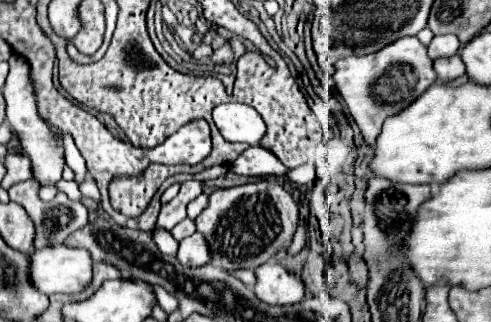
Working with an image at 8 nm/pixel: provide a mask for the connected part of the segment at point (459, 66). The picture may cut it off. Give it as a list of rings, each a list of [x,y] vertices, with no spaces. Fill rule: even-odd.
[[[460,54],[434,60],[434,70],[438,72],[438,76],[442,80],[452,80],[452,78],[458,78],[458,76],[462,76],[466,72],[464,62],[460,60]]]

